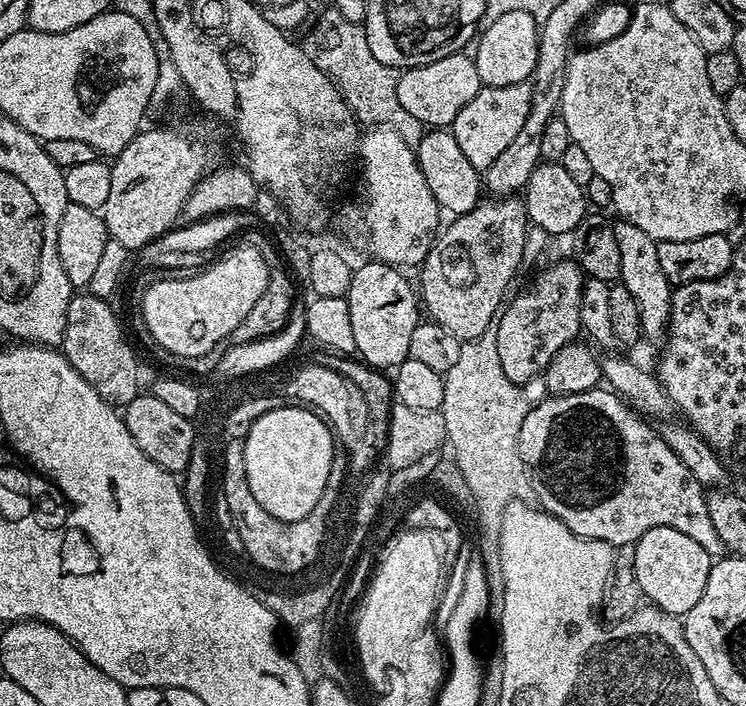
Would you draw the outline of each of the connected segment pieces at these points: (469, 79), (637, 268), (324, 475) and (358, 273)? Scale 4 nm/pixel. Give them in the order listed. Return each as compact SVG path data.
M463 51L450 54L446 58L438 58L438 62L423 64L417 68L405 68L396 77L398 86L398 102L413 118L432 130L447 129L458 118L458 110L474 98L482 87L478 78L476 61Z
M617 219L612 224L612 229L614 239L618 242L618 254L622 258L619 283L624 284L626 290L630 290L630 298L634 298L641 333L647 339L649 336L650 339L659 341L668 330L673 285L668 283L666 274L662 274L662 266L658 262L658 243L650 238L650 234L643 233L638 230L638 226L622 219Z
M282 407L258 416L248 428L248 435L243 438L244 461L246 478L250 482L250 494L254 494L266 514L274 514L274 518L285 520L289 524L306 518L306 514L310 514L310 510L318 506L318 498L322 498L326 480L330 475L333 441L334 433L331 427L311 408Z
M379 262L367 263L353 271L350 295L347 297L354 346L363 363L381 370L394 370L408 359L410 337L414 335L414 326L422 320L418 292L413 281L411 284L399 267Z

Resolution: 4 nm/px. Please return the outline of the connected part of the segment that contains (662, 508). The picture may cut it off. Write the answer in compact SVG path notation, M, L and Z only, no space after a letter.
M604 386L569 396L545 396L542 403L535 404L530 414L522 418L522 430L518 430L518 450L528 470L535 503L582 538L601 540L613 546L632 546L646 530L670 526L694 538L694 542L712 557L723 557L724 547L706 510L705 489L692 477L690 470L686 470L674 450L666 446L663 435L647 423L651 424Z

